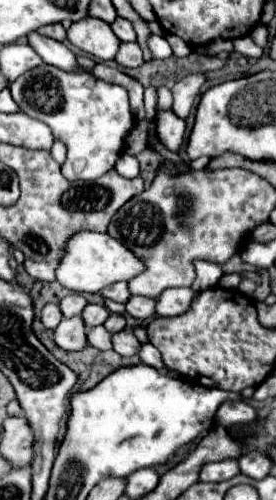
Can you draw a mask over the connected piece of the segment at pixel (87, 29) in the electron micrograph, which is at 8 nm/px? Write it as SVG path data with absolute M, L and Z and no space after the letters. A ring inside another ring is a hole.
M90 16L68 28L68 40L98 60L114 60L120 48L120 40L114 36L110 24Z

